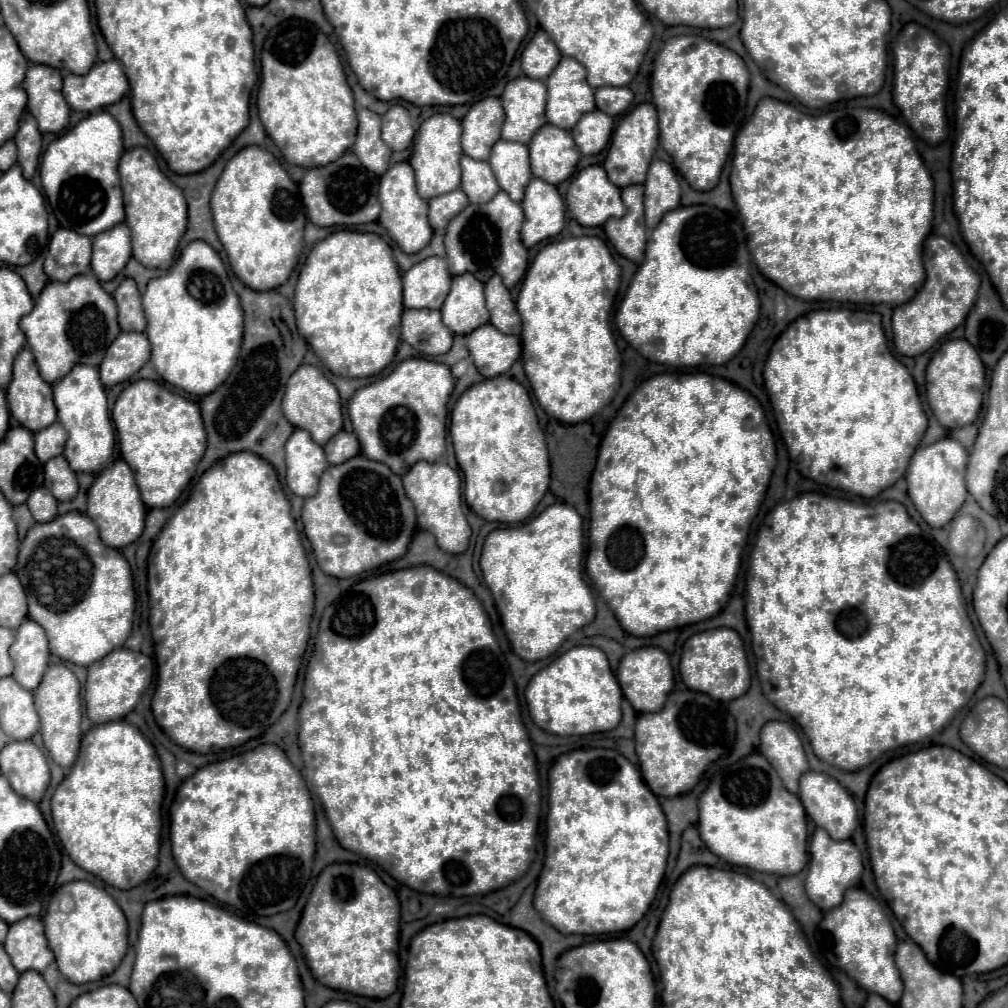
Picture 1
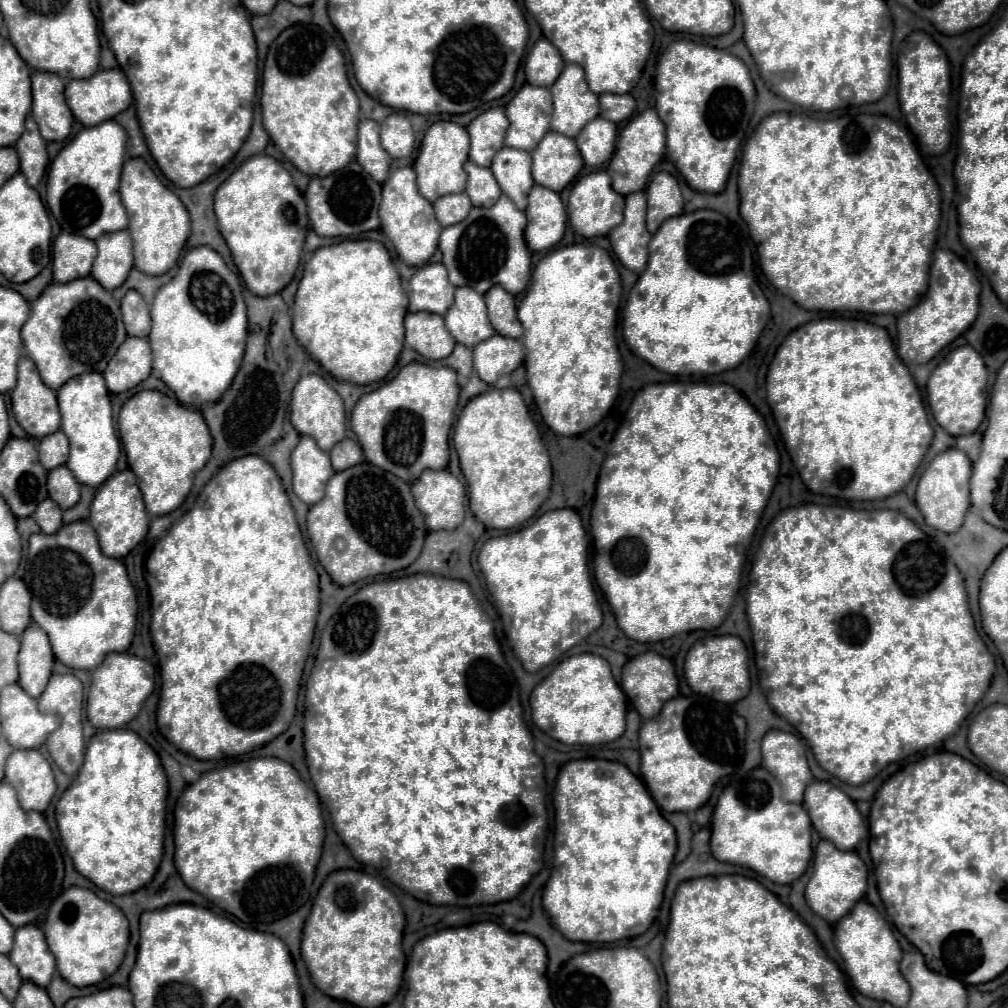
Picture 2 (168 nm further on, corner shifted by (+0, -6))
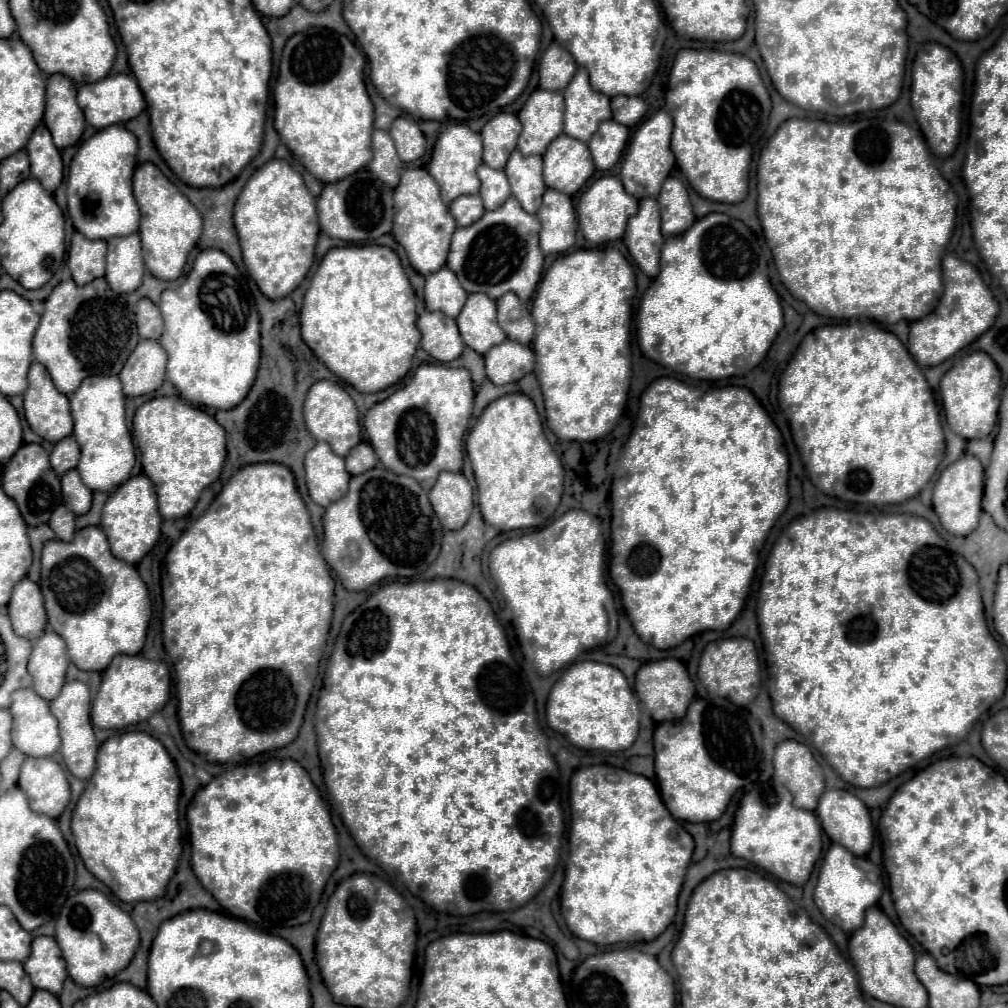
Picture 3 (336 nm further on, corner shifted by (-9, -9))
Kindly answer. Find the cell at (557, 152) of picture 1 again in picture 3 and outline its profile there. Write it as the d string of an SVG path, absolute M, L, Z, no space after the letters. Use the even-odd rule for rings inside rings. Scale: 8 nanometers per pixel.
M559 135L543 155L543 179L549 189L575 195L593 175L589 147L569 135Z

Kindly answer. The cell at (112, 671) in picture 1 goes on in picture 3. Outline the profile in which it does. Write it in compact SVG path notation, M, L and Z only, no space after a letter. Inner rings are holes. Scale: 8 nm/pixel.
M117 655L103 671L103 681L91 709L91 721L101 729L121 729L145 721L165 707L169 701L169 687L169 667L163 661L151 661L141 655Z

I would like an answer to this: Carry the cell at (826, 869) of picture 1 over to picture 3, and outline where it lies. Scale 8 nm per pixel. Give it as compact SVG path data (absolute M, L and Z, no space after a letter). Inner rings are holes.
M833 845L821 863L819 881L817 881L813 899L827 921L851 933L863 925L865 911L877 905L881 891L883 891L883 883L881 883L879 867L875 867L865 857L855 857L849 849L841 845ZM875 869L877 869L877 877L875 877Z

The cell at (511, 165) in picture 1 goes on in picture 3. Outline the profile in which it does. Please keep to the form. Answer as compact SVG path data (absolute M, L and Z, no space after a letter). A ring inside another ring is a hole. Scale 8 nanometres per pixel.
M517 149L511 153L505 173L511 183L511 193L517 197L527 213L537 213L541 207L541 197L545 193L543 183L543 157L541 155L521 155Z

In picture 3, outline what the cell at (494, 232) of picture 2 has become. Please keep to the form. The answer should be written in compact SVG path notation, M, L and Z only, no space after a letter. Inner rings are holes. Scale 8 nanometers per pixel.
M509 197L497 211L487 211L477 223L455 231L447 267L457 275L465 291L479 291L491 299L513 291L521 301L531 299L543 273L543 251L539 247L541 223L535 215L521 213L521 209L517 199Z

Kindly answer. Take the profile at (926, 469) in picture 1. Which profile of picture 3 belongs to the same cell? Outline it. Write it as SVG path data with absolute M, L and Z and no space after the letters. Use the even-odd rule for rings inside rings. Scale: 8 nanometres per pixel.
M963 455L949 465L937 479L933 489L933 509L939 515L941 525L953 535L969 535L981 515L981 491L983 491L983 465L973 455Z

